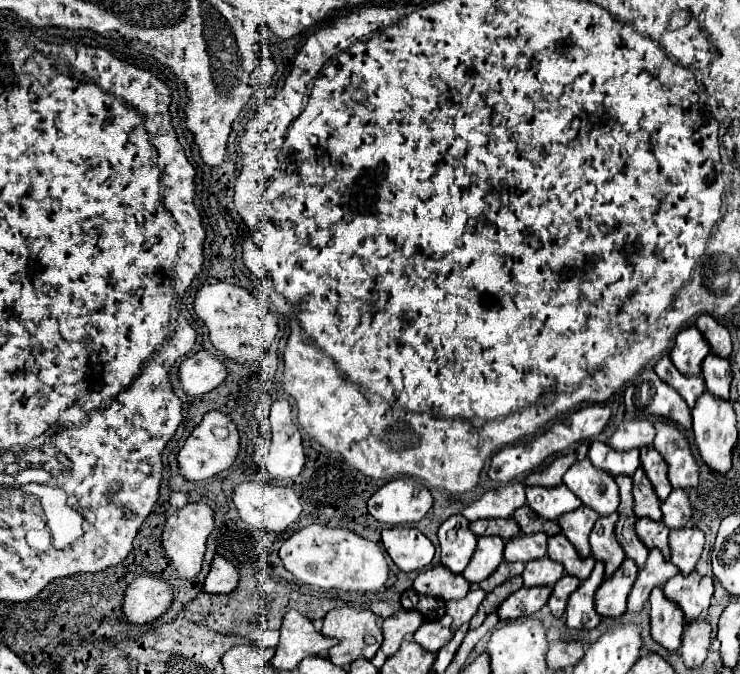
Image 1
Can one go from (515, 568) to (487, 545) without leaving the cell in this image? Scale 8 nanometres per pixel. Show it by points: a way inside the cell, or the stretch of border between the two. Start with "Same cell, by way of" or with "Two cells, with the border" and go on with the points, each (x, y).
Two cells, with the border (475, 585), (484, 582), (486, 578), (492, 576), (496, 568), (505, 561)

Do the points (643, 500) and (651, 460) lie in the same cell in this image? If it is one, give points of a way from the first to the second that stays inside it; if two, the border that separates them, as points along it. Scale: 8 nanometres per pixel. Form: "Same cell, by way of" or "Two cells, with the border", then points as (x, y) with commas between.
Two cells, with the border (641, 467), (644, 469), (646, 476), (650, 479), (651, 485), (654, 487), (655, 493), (658, 495), (658, 498), (661, 501)

